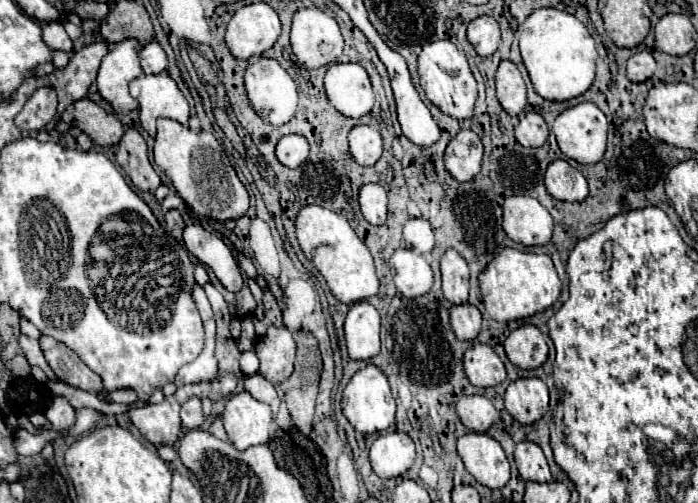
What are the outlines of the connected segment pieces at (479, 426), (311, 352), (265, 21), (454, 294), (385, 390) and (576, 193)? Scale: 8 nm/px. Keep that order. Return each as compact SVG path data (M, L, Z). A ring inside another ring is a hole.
M481 394L463 396L457 402L457 414L461 422L473 432L487 432L499 418L493 402Z
M299 330L293 334L293 338L297 344L295 372L281 388L283 388L293 424L303 436L309 436L315 398L317 398L317 386L319 386L319 374L323 364L321 364L321 352L317 348L317 340L309 332Z
M247 4L239 8L227 24L225 44L235 60L249 60L269 50L281 34L277 12L265 4Z
M447 250L441 258L441 276L443 276L443 296L451 304L465 304L469 292L469 268L461 260L459 252Z
M367 364L365 368L361 368L353 374L353 378L349 380L349 384L343 390L341 408L343 408L343 416L349 420L349 424L357 432L363 432L363 434L383 432L395 422L395 398L391 396L389 382L387 382L385 374L373 364Z
M555 160L549 164L545 172L545 186L547 192L561 202L579 202L589 194L583 174L565 160Z

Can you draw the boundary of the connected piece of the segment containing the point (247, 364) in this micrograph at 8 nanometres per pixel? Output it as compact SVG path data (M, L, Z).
M253 350L251 352L241 352L239 362L241 362L241 372L245 376L251 376L251 374L255 374L259 370L259 358L257 358L257 354Z

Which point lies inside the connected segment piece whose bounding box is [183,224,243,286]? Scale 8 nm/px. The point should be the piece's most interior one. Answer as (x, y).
(208, 249)

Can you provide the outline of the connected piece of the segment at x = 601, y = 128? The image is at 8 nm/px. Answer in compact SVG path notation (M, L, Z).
M581 102L577 106L567 108L553 122L553 134L557 136L557 144L561 152L579 164L597 164L603 158L607 146L607 130L609 130L609 122L605 114L591 102Z

